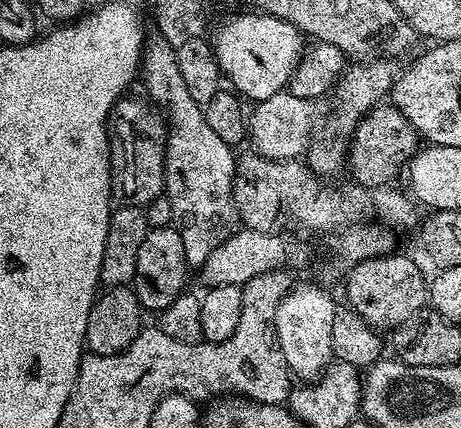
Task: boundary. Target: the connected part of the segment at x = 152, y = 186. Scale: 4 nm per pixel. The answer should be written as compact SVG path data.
M117 100L110 111L106 129L110 139L110 191L113 199L119 205L145 209L147 204L163 195L166 186L168 121L153 103L142 100Z

